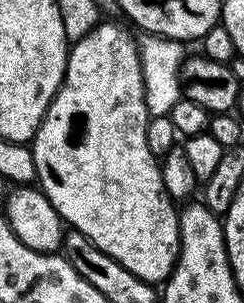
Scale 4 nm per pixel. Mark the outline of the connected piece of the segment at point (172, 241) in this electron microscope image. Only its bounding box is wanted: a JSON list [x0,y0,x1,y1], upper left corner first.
[30,22,179,285]

